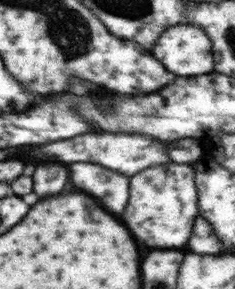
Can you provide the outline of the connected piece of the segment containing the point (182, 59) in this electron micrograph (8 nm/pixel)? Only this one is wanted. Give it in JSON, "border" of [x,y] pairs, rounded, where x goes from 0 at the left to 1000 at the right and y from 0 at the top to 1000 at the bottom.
{"border":[[[766,83],[757,97],[715,97],[706,125],[689,125],[689,152],[672,152],[672,180],[647,194],[672,194],[689,221],[706,221],[706,242],[749,263],[843,263],[902,249],[902,152],[868,104],[817,90],[817,83]]]}

